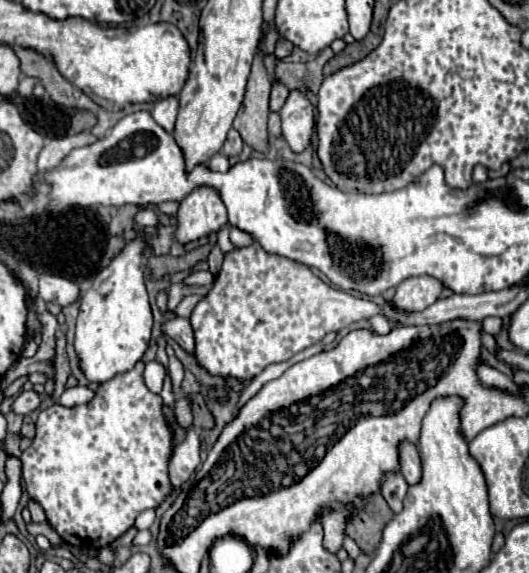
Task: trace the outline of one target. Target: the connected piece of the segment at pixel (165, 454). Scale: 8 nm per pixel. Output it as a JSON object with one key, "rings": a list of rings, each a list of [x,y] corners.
{"rings":[[[138,361],[134,369],[102,383],[90,403],[76,407],[54,403],[40,411],[36,437],[20,457],[22,477],[28,495],[44,507],[48,523],[66,543],[90,549],[106,547],[134,525],[138,513],[154,509],[164,501],[170,491],[168,463],[174,449],[174,435],[162,413],[162,405],[162,397],[146,387],[144,363]]]}

